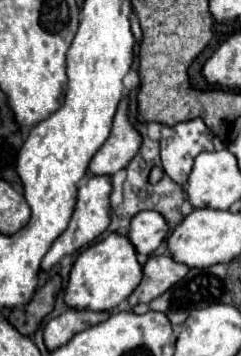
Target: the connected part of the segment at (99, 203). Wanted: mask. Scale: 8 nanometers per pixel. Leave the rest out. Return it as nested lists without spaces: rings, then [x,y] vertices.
[[[89,173],[83,183],[79,185],[79,193],[77,193],[77,205],[75,205],[75,211],[73,211],[73,217],[69,221],[69,227],[55,239],[53,247],[47,251],[47,255],[43,257],[43,263],[41,267],[45,271],[49,271],[53,265],[57,265],[61,261],[61,257],[65,255],[71,255],[75,251],[79,251],[81,247],[89,245],[95,237],[99,237],[107,227],[109,227],[109,221],[111,221],[111,191],[113,191],[113,185],[111,185],[111,175],[93,175]]]

